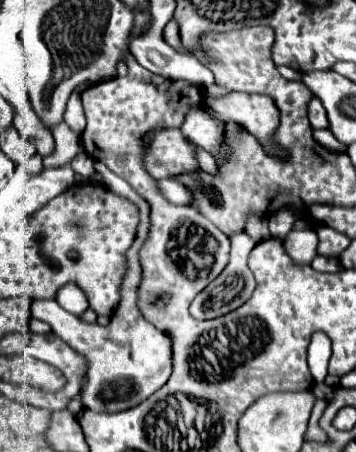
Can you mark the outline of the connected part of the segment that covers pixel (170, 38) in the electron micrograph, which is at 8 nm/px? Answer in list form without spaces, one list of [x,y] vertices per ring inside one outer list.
[[[171,19],[171,21],[165,25],[163,37],[165,37],[165,41],[167,41],[167,43],[169,43],[173,49],[177,49],[177,51],[185,51],[185,49],[183,49],[183,45],[181,45],[181,37],[179,37],[179,25],[177,25],[177,21],[175,21],[175,19]]]

